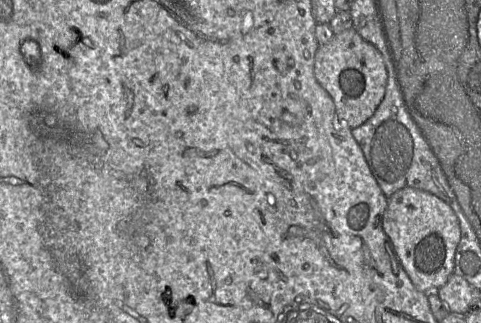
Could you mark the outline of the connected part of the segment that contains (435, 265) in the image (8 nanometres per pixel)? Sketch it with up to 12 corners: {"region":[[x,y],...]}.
{"region":[[403,188],[381,225],[423,293],[454,274],[460,226],[437,196]]}

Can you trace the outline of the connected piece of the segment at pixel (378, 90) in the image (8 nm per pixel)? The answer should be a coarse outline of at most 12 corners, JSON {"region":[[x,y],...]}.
{"region":[[353,28],[319,46],[314,75],[351,130],[374,114],[388,77]]}

